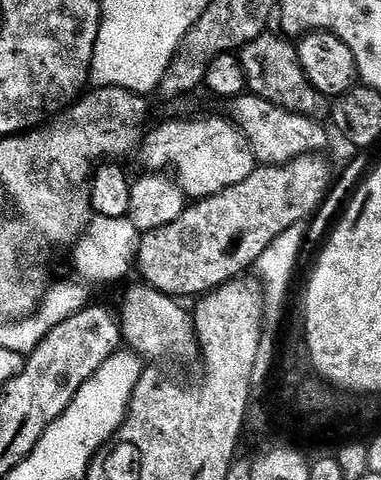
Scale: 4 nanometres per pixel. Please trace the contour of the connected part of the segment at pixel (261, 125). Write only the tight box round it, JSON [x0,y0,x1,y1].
[227,93,329,166]

